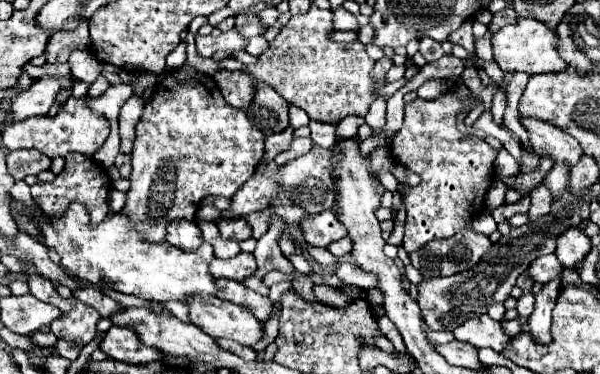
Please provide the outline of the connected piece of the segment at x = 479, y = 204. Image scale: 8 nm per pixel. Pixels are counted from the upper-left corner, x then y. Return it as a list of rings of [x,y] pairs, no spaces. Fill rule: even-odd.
[[[447,91],[435,101],[415,99],[405,105],[405,121],[391,141],[391,155],[397,163],[421,177],[421,183],[413,189],[399,185],[407,209],[403,239],[407,253],[417,251],[433,239],[447,239],[465,231],[465,221],[483,209],[485,193],[493,183],[493,161],[497,151],[481,139],[459,133],[455,119],[463,107],[475,105],[477,101],[473,97],[459,101],[453,91]]]

